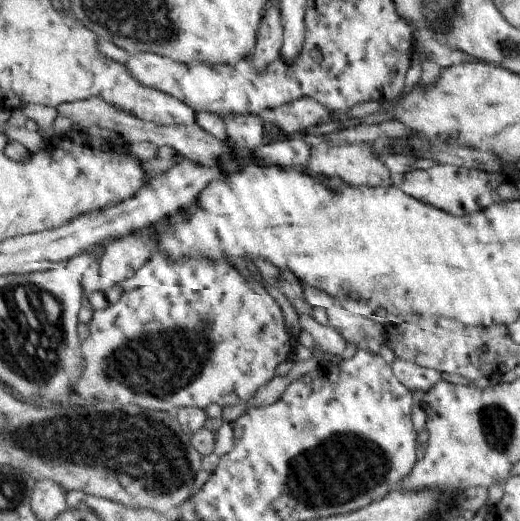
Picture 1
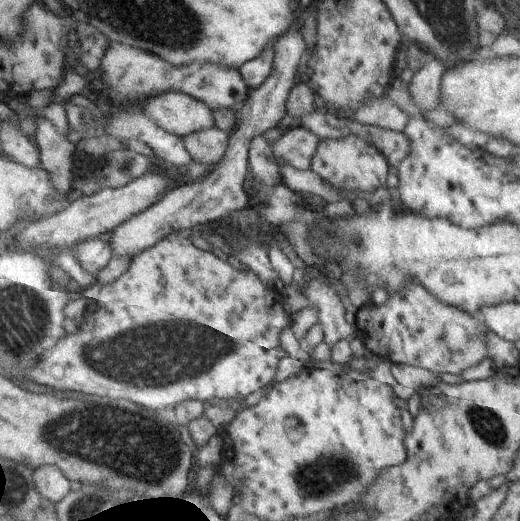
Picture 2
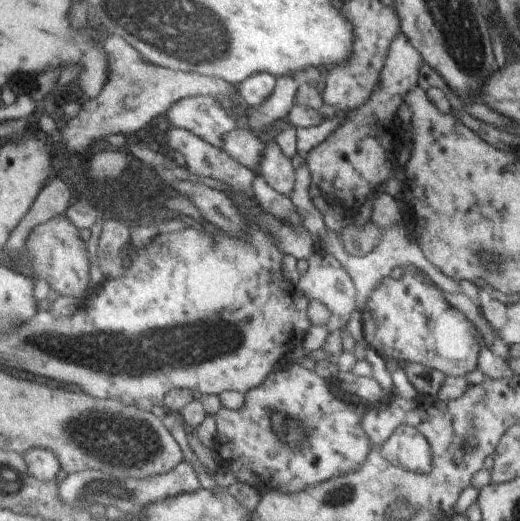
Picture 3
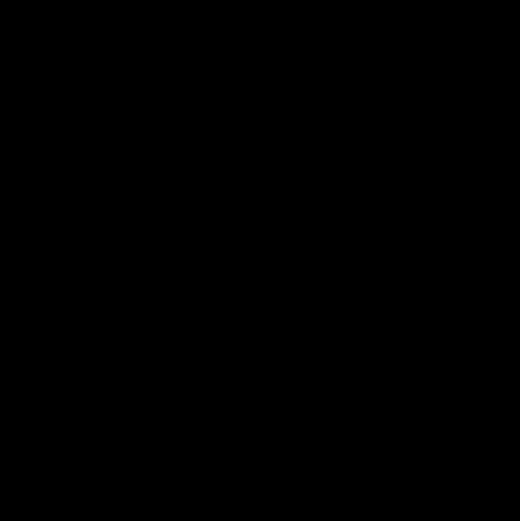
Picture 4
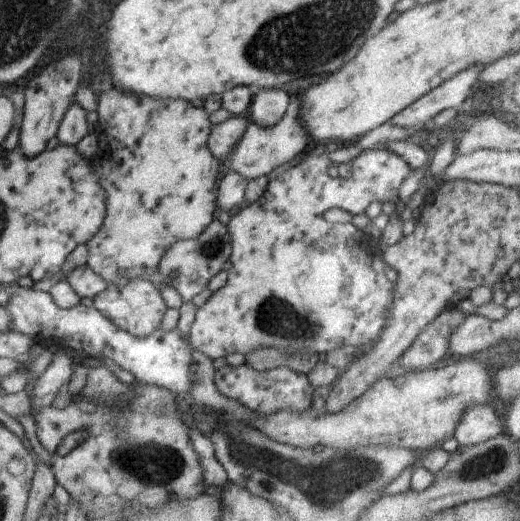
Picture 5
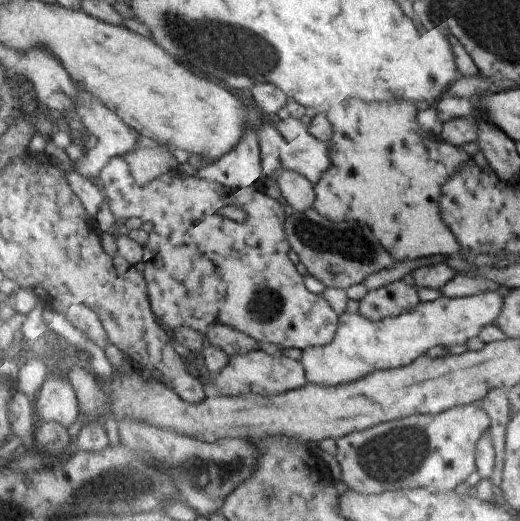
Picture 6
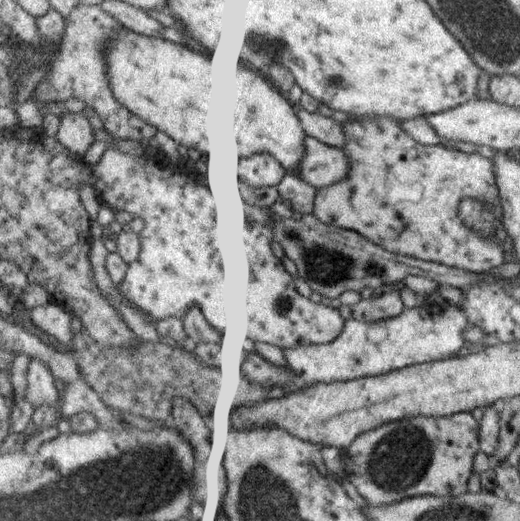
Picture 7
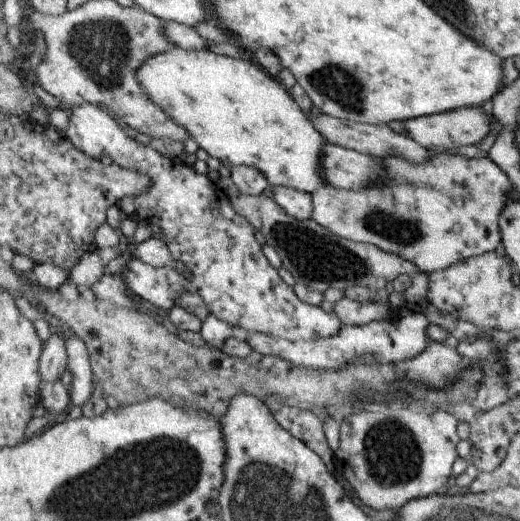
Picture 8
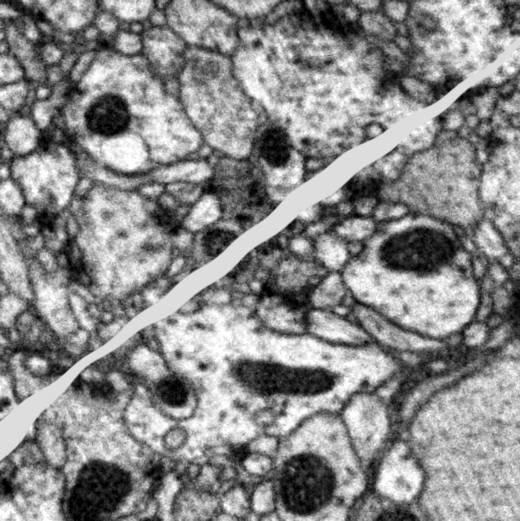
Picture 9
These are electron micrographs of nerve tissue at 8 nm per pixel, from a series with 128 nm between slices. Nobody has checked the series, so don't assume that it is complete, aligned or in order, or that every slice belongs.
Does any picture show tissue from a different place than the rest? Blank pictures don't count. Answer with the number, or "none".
9

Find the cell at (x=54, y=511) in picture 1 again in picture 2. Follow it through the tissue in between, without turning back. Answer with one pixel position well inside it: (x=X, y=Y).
(x=52, y=485)

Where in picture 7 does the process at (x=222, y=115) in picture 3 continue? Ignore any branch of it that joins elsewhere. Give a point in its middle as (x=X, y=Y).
(x=324, y=164)

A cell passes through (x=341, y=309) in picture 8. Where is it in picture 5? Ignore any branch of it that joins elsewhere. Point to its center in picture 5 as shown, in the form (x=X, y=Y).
(x=137, y=308)

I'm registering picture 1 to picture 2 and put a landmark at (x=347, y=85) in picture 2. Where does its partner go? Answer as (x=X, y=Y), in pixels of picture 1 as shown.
(x=346, y=85)

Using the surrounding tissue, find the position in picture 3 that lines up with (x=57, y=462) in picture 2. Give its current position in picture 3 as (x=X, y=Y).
(x=49, y=460)

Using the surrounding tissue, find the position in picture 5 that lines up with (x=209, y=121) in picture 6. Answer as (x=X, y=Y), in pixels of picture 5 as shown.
(x=302, y=114)

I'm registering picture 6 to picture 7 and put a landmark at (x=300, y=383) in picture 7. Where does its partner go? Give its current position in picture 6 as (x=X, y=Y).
(x=299, y=375)

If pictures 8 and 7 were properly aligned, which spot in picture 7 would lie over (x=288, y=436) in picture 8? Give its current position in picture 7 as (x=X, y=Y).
(x=295, y=437)

